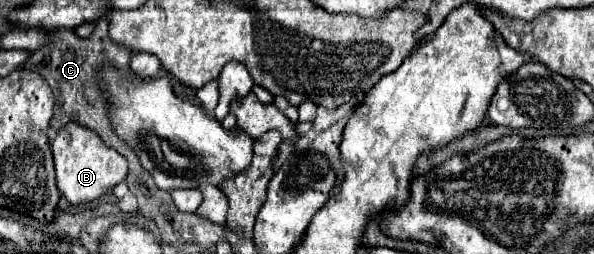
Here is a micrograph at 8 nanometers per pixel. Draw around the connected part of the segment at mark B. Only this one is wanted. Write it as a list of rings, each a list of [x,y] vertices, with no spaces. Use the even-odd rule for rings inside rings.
[[[70,122],[58,130],[58,136],[52,142],[52,152],[58,188],[72,204],[92,202],[104,196],[108,190],[120,184],[128,172],[128,162],[124,156],[120,156],[114,148],[108,148],[94,130],[76,122]]]

